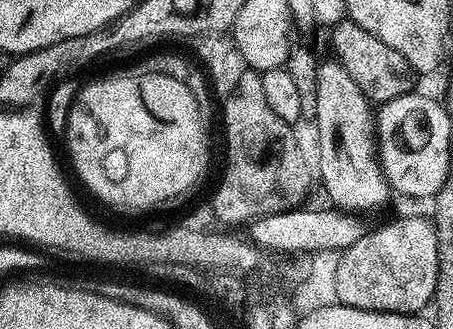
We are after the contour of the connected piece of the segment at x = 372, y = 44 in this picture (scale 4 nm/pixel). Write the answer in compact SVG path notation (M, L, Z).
M349 17L330 27L331 50L334 57L357 80L357 88L365 92L365 96L372 104L382 104L389 100L397 100L397 96L405 96L416 89L417 75L415 69L397 52L397 48L389 48L385 40L377 40L373 32L365 32L361 24L357 24Z

